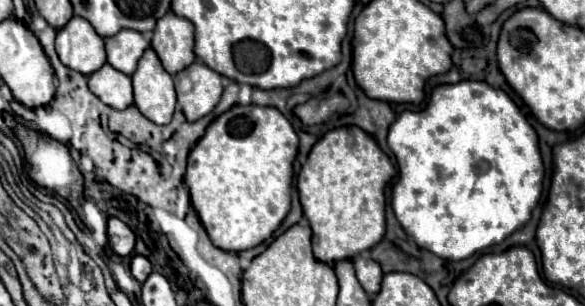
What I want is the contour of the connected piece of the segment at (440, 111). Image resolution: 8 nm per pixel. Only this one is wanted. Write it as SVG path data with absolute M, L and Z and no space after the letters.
M459 81L455 85L435 87L429 103L423 109L403 111L395 119L395 123L389 127L389 149L393 151L393 155L397 159L397 167L399 167L399 181L393 187L393 201L391 201L393 211L395 211L401 227L407 231L407 235L413 237L419 247L429 249L431 253L435 253L441 259L461 261L461 259L467 259L485 247L501 243L505 237L519 231L531 219L531 213L533 213L535 205L539 203L541 181L543 181L545 171L543 171L543 161L541 161L541 153L539 153L537 133L533 131L533 127L527 123L527 119L523 117L519 107L509 99L509 95L505 91L495 89L483 81Z

